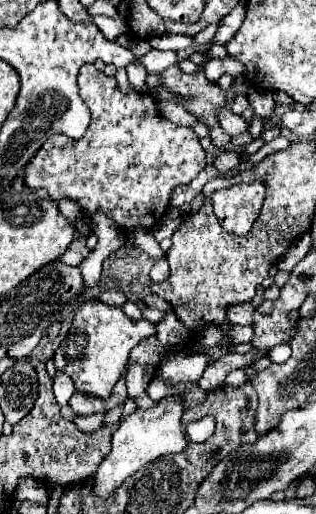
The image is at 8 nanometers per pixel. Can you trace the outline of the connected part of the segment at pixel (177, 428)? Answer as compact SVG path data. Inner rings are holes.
M185 391L165 395L151 409L137 409L131 415L121 419L121 423L113 431L113 441L111 441L113 449L101 461L101 465L93 477L93 489L97 495L101 495L101 497L111 495L127 477L131 477L145 463L149 463L165 453L183 451L187 447L187 437L185 437L185 433L181 433L181 415L185 409L183 397L185 397Z

